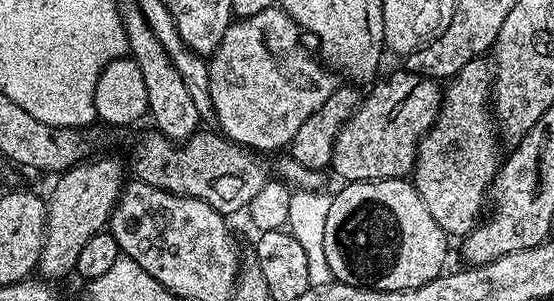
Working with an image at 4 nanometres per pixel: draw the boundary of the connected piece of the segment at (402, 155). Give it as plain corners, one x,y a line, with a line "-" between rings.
398,70
386,80
378,79
372,88
373,93
362,99
335,138
331,168
345,182
408,177
413,171
419,142
441,109
443,92
438,81
414,72

